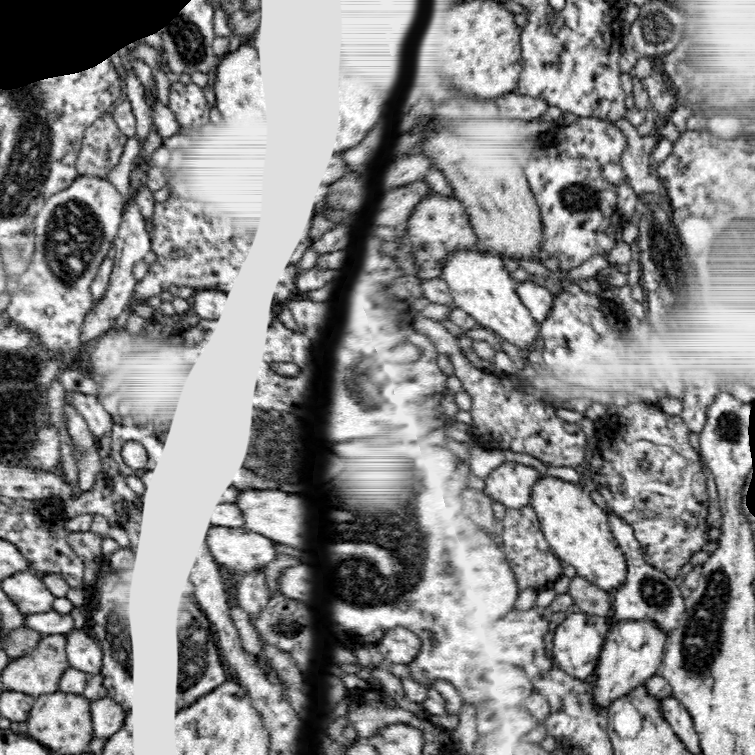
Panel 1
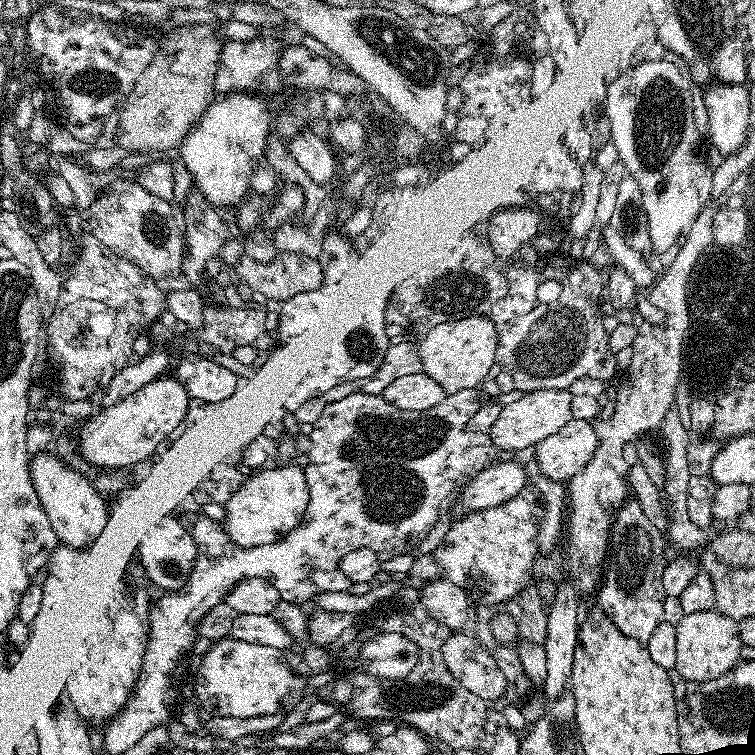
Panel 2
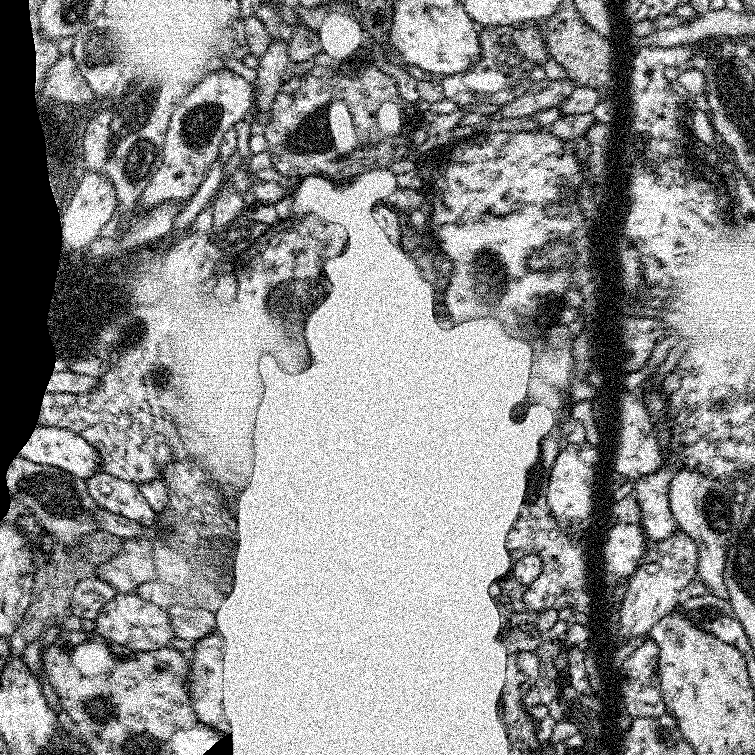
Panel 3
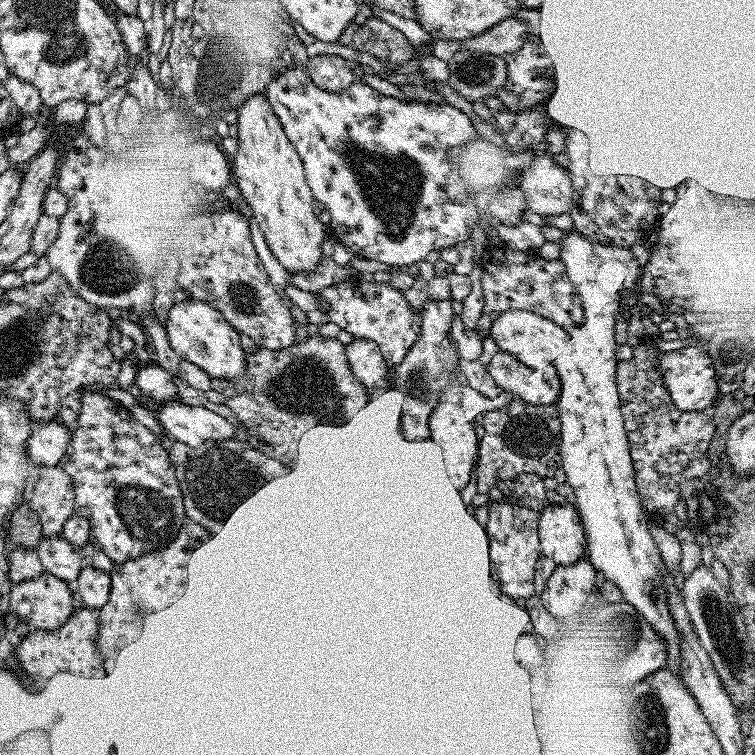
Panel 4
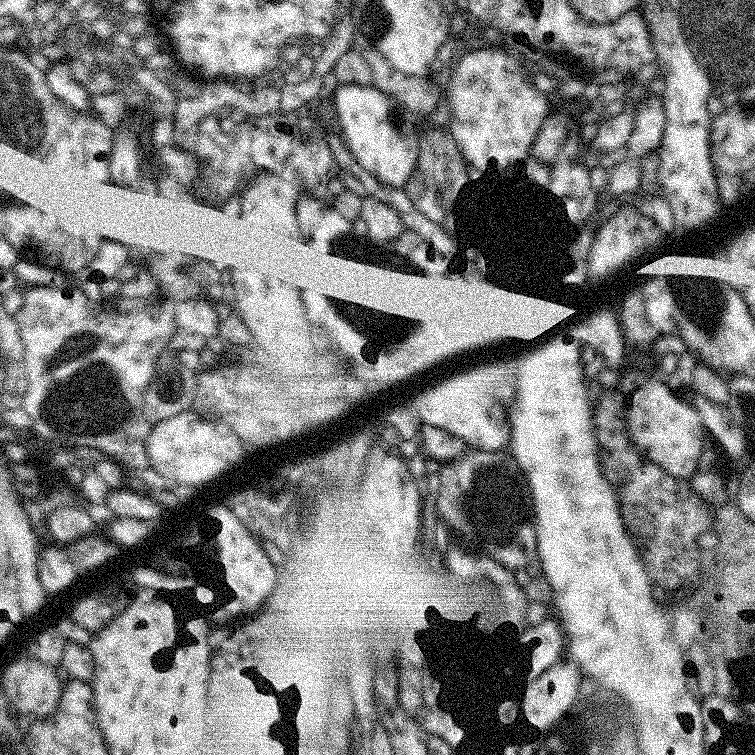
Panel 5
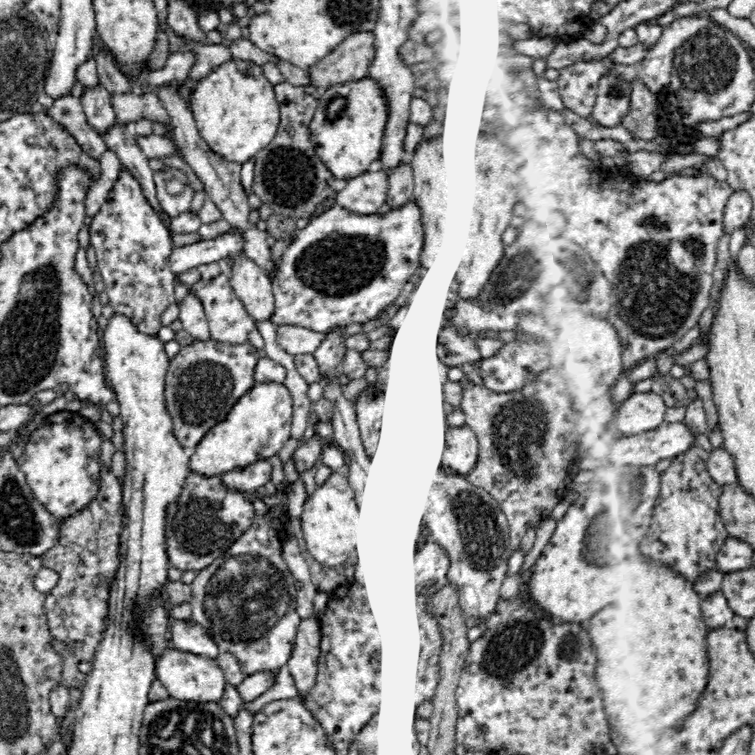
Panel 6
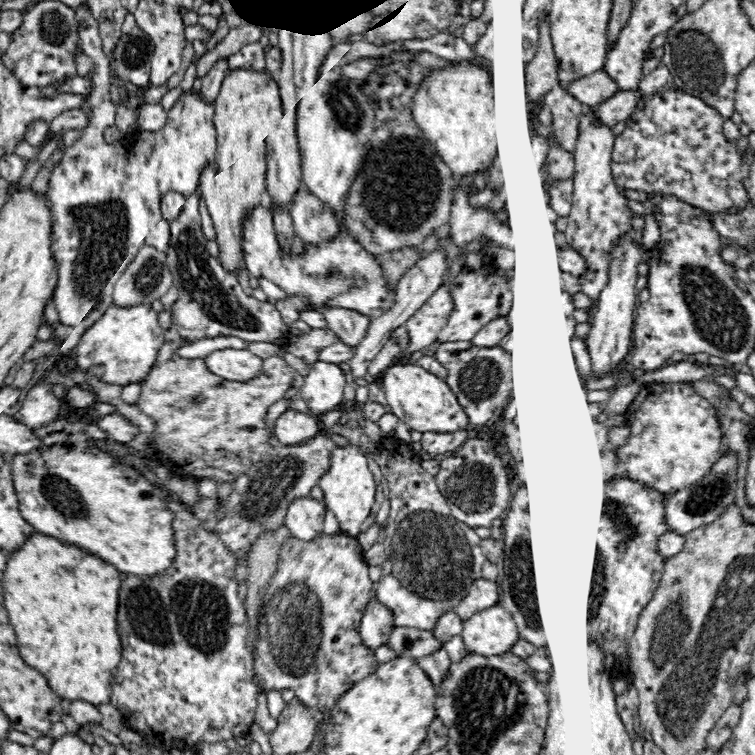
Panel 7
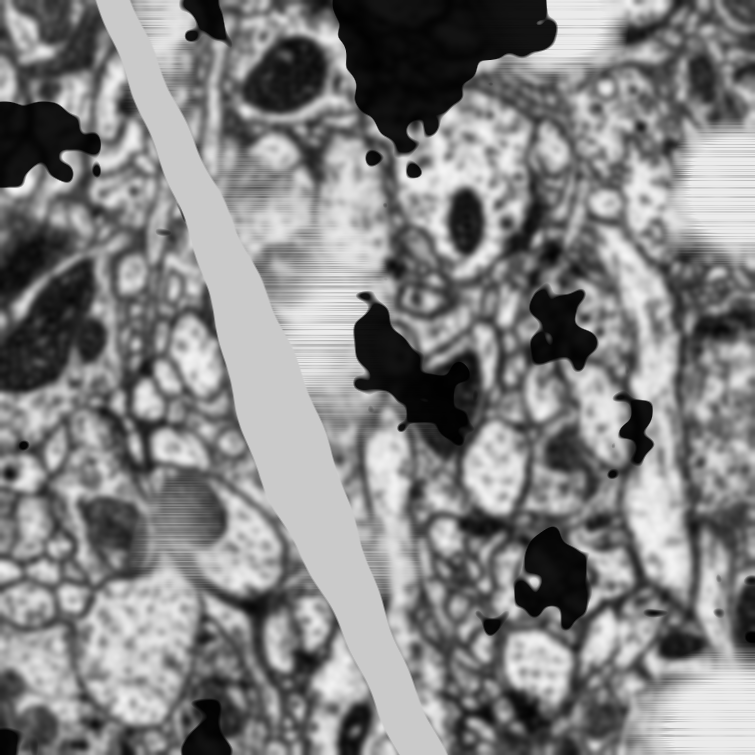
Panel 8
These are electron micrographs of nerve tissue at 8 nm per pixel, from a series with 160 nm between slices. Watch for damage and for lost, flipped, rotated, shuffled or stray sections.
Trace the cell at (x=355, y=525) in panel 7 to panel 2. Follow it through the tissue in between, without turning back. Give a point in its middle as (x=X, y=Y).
(x=272, y=506)

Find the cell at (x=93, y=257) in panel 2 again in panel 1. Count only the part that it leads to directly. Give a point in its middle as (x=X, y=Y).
(x=658, y=495)

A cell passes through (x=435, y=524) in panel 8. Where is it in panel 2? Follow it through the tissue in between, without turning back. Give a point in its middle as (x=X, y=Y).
(x=362, y=565)

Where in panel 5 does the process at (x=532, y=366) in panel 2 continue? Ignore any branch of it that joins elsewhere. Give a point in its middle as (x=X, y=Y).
(x=246, y=398)

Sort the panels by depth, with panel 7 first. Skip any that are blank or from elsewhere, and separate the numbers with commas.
7, 6, 5, 4, 8, 3, 1, 2

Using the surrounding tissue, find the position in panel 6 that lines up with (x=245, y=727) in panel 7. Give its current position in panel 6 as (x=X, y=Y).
(x=459, y=750)

